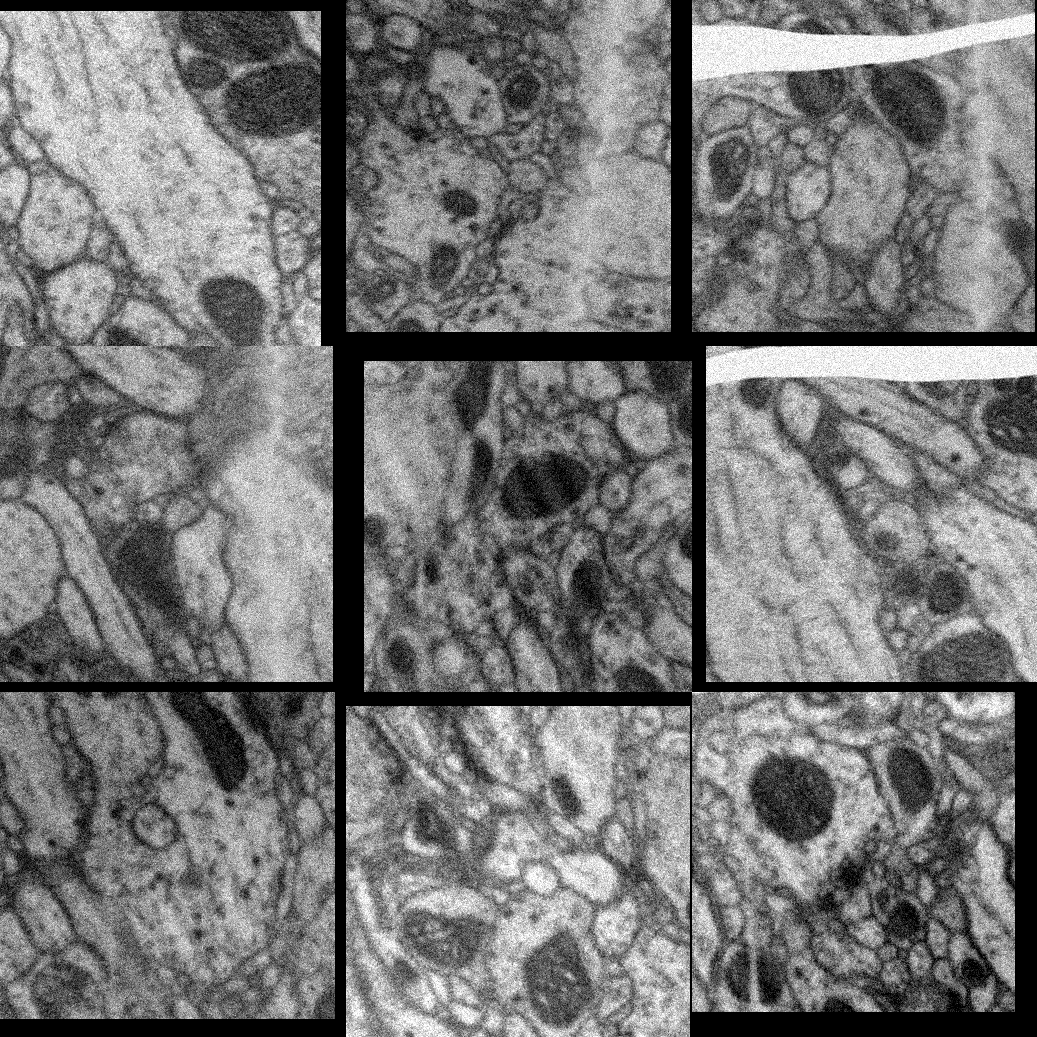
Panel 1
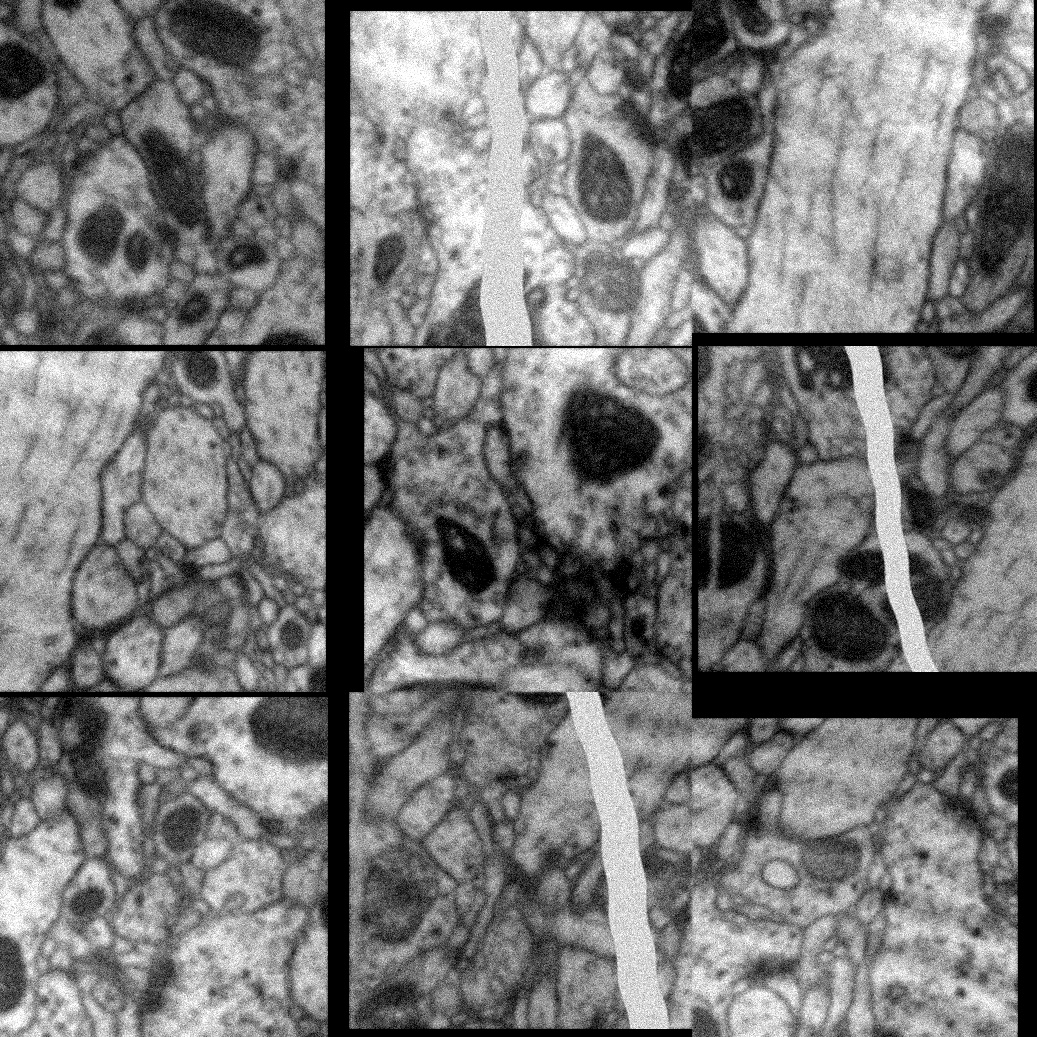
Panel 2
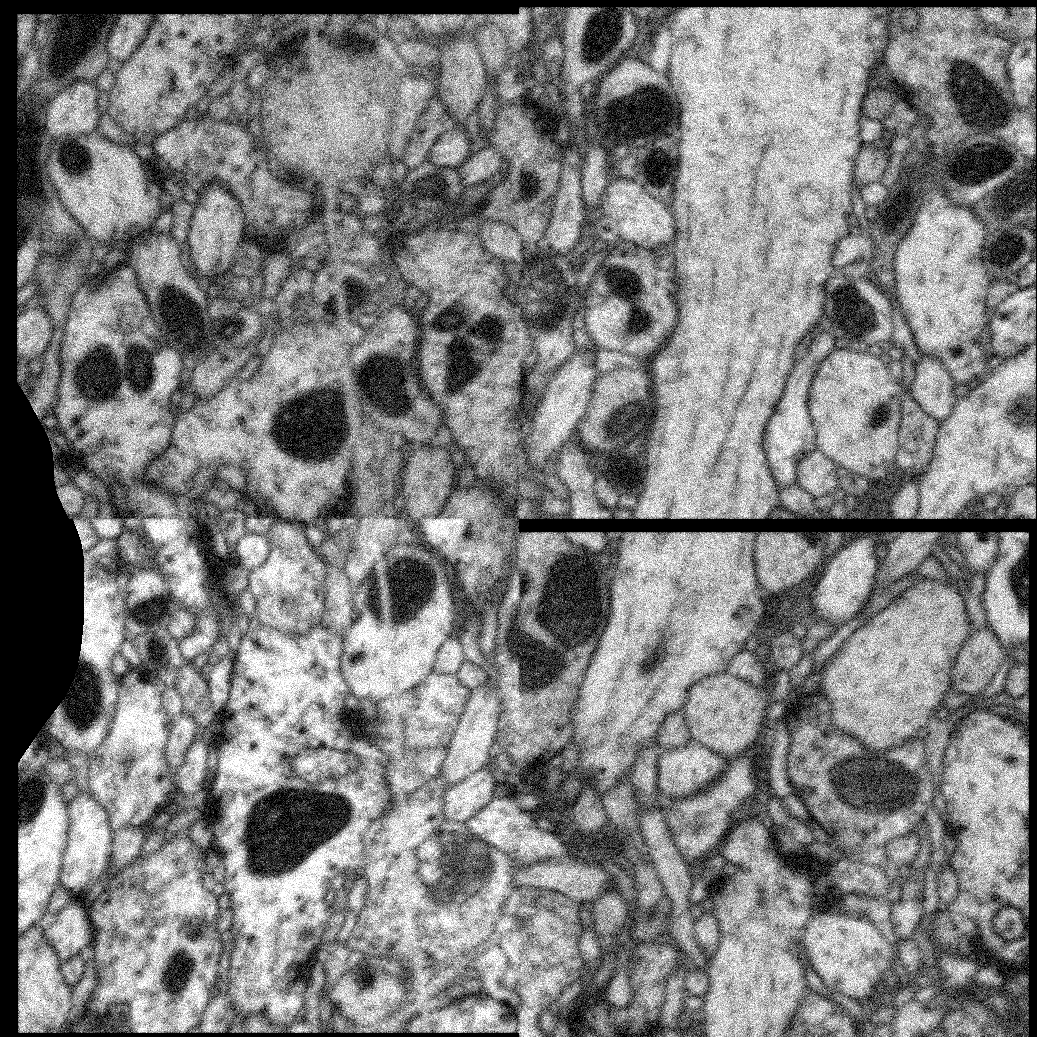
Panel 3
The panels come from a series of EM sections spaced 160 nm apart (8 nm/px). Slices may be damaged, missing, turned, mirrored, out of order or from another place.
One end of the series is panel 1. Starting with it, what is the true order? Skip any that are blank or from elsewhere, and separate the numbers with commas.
1, 2, 3

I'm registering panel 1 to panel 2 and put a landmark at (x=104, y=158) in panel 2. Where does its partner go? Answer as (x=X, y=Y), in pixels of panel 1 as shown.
(x=633, y=627)

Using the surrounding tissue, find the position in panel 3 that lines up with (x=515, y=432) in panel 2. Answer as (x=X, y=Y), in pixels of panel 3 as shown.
(x=224, y=830)

